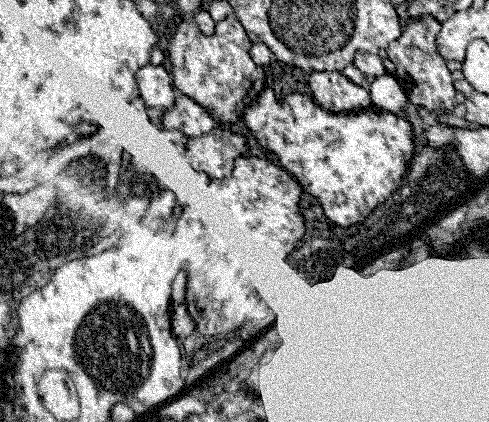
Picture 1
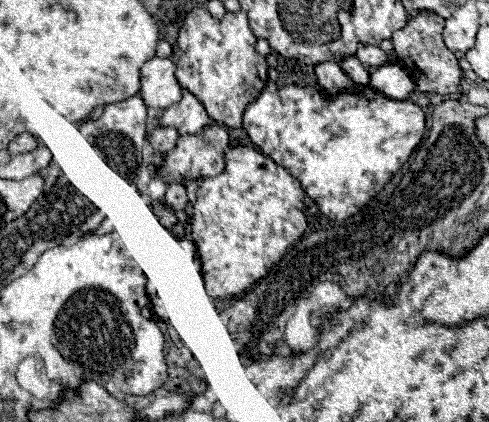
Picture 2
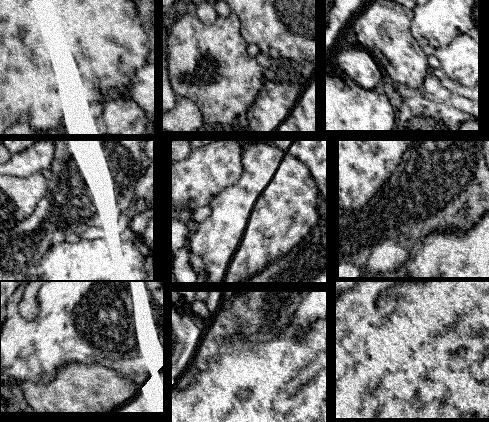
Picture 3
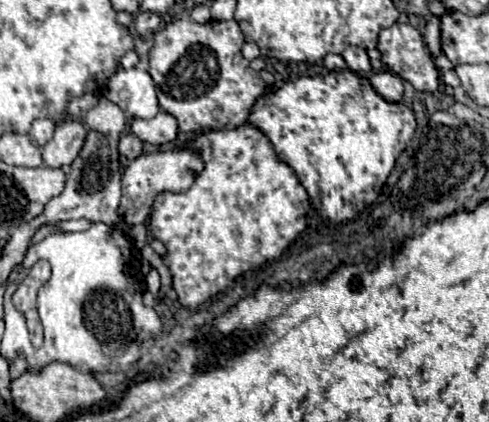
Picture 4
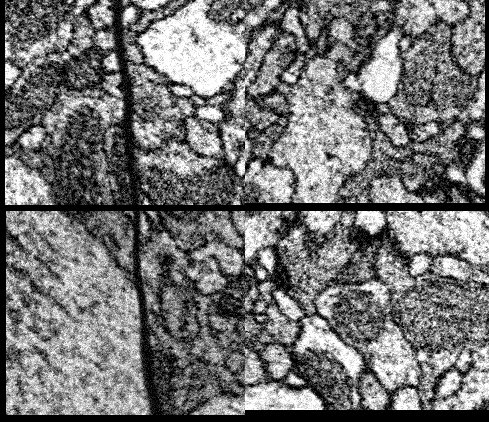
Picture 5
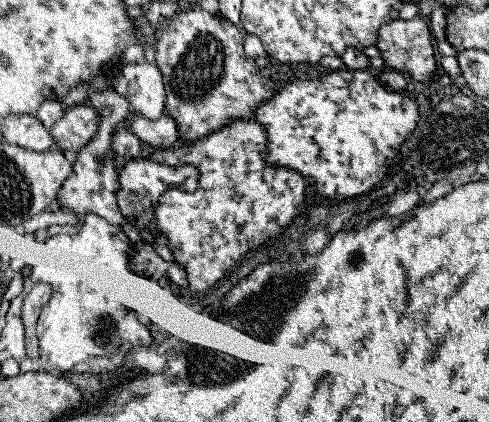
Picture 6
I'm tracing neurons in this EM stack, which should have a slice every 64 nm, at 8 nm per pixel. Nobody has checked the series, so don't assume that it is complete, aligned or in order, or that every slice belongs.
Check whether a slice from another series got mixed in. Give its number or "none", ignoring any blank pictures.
5

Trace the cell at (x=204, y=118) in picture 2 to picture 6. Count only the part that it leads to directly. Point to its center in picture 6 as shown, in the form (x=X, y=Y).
(x=163, y=134)

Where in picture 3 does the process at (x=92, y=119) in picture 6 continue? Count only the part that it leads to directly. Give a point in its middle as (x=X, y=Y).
(x=28, y=163)

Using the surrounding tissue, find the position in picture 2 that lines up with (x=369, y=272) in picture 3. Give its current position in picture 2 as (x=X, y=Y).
(x=361, y=282)

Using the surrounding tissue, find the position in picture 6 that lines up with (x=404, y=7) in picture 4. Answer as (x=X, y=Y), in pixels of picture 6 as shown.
(x=407, y=1)

